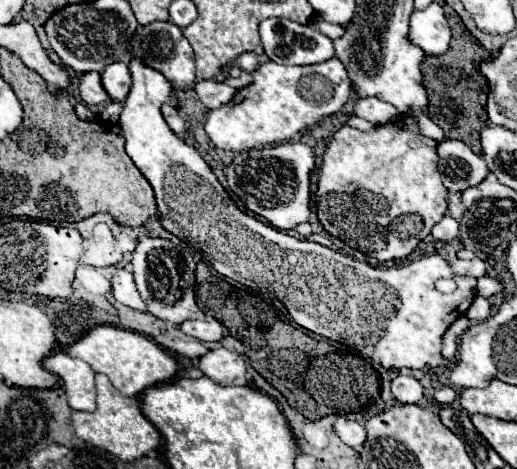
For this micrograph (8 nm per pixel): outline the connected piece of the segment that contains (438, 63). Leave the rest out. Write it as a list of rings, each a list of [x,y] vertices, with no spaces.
[[[451,16],[449,18],[449,26],[453,30],[453,38],[451,38],[451,48],[435,58],[427,58],[429,64],[425,72],[433,74],[433,80],[423,82],[427,88],[429,98],[451,98],[445,102],[433,102],[429,106],[433,108],[441,108],[447,106],[453,112],[429,112],[431,120],[445,132],[447,138],[453,140],[461,140],[465,142],[475,154],[481,154],[481,142],[479,142],[479,134],[487,124],[487,110],[485,110],[485,102],[487,102],[487,94],[489,94],[489,84],[487,78],[479,72],[479,64],[483,58],[489,58],[489,52],[471,36],[471,32],[465,28],[465,24],[461,22],[459,16]]]

